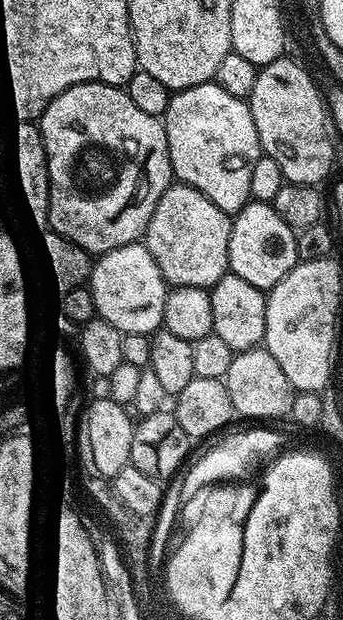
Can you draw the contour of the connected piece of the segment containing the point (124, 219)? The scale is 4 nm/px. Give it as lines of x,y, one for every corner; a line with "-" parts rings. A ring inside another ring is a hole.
107,83
72,85
51,103
54,111
62,111
62,119
74,119
86,131
86,139
94,143
94,151
86,155
86,167
82,167
82,179
90,187
90,199
78,203
82,207
78,211
82,248
105,253
139,242
160,197
172,186
165,122
137,107
129,90

